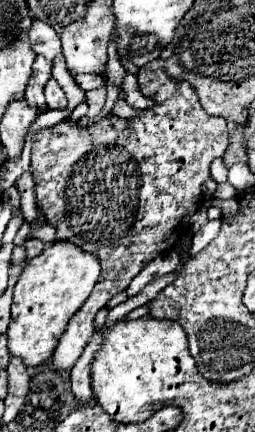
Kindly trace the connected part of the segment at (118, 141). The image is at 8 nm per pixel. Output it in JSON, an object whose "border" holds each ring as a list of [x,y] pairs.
{"border":[[[156,58],[156,60],[148,62],[146,66],[142,66],[142,68],[138,70],[136,78],[138,78],[138,88],[140,88],[140,92],[142,92],[146,98],[154,100],[154,108],[146,108],[146,110],[142,110],[136,118],[130,118],[130,128],[126,128],[126,130],[114,130],[114,126],[112,126],[114,114],[110,114],[110,118],[100,120],[98,124],[86,126],[86,128],[78,126],[76,122],[64,120],[64,122],[52,126],[52,128],[44,128],[44,130],[36,132],[34,138],[32,138],[32,164],[30,164],[30,172],[32,172],[34,184],[36,184],[36,206],[42,210],[46,222],[52,224],[52,226],[56,228],[56,240],[58,240],[58,242],[66,242],[66,238],[70,238],[70,240],[78,246],[78,236],[80,236],[80,232],[82,232],[80,228],[84,228],[84,232],[82,232],[82,236],[80,236],[80,238],[82,238],[82,244],[84,244],[84,250],[96,254],[98,260],[100,260],[100,264],[102,264],[102,274],[100,274],[100,278],[98,278],[98,284],[94,286],[92,294],[90,294],[88,300],[84,302],[84,306],[82,306],[82,308],[72,316],[72,320],[68,322],[68,328],[66,328],[66,332],[62,334],[60,344],[58,344],[58,348],[56,348],[56,352],[54,352],[54,356],[52,356],[52,362],[54,362],[54,366],[56,366],[56,372],[60,372],[60,376],[64,376],[64,378],[70,376],[70,370],[72,370],[74,362],[80,358],[84,346],[88,344],[90,336],[94,334],[94,316],[96,316],[96,312],[98,312],[102,306],[106,306],[106,302],[108,302],[110,298],[114,298],[118,292],[124,292],[124,290],[128,288],[130,280],[132,280],[134,276],[140,274],[140,270],[144,268],[144,264],[148,264],[148,260],[154,260],[154,258],[160,256],[162,252],[174,248],[176,242],[178,242],[180,238],[184,238],[184,236],[190,232],[190,218],[192,218],[192,214],[202,206],[202,200],[204,200],[204,196],[202,196],[202,184],[204,184],[206,178],[210,176],[210,164],[212,164],[214,158],[222,158],[224,152],[226,152],[226,148],[228,148],[226,120],[220,118],[220,116],[210,116],[210,114],[206,114],[204,108],[200,106],[200,100],[198,100],[198,94],[196,94],[194,86],[188,84],[188,82],[180,82],[180,80],[170,78],[170,76],[166,74],[166,70],[164,70],[164,62],[162,62],[162,60]]]}

